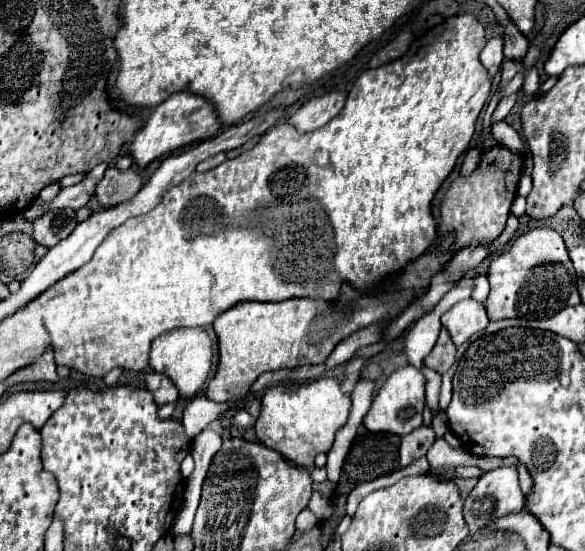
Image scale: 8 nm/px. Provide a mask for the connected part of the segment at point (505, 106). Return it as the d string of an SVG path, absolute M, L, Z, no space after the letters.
M517 93L504 97L498 103L498 105L492 115L492 122L497 123L499 121L504 120L505 117L509 114L513 105L515 105L516 100L517 100Z

